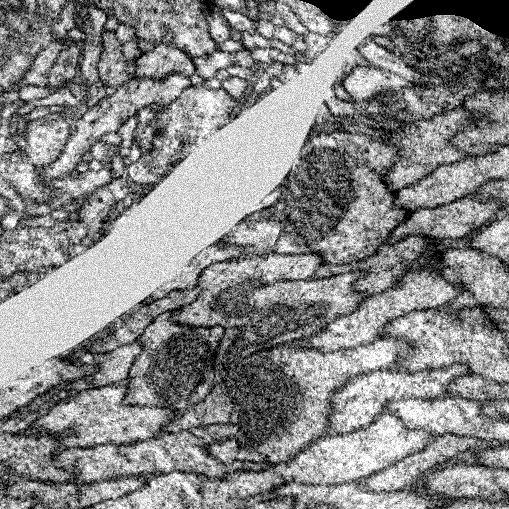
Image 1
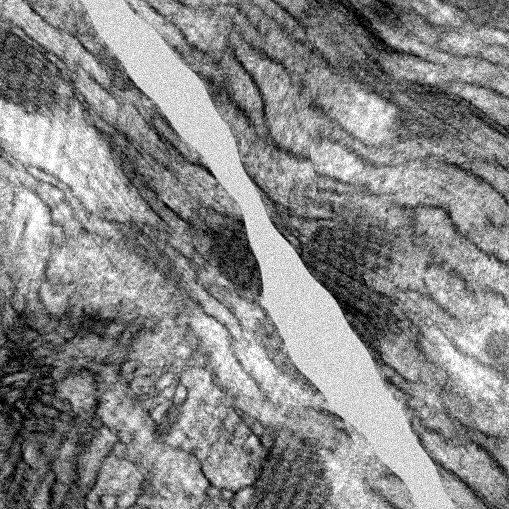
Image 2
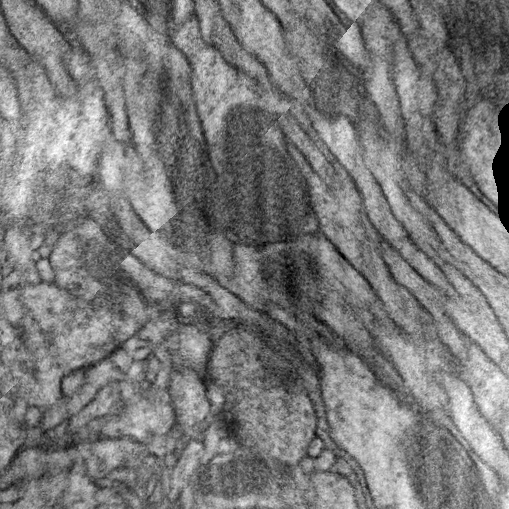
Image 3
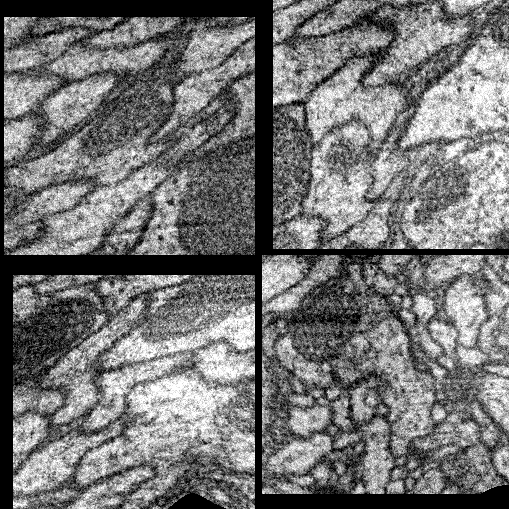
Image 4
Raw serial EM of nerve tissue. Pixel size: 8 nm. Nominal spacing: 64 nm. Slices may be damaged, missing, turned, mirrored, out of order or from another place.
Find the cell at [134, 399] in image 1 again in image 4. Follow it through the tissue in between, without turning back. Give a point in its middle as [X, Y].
[340, 173]

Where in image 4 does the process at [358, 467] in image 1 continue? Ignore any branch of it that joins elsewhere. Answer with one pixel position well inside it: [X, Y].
[70, 234]

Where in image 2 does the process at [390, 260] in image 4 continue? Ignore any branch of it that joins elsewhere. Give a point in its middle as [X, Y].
[149, 350]

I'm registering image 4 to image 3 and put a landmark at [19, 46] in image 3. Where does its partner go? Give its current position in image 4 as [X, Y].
[73, 476]

